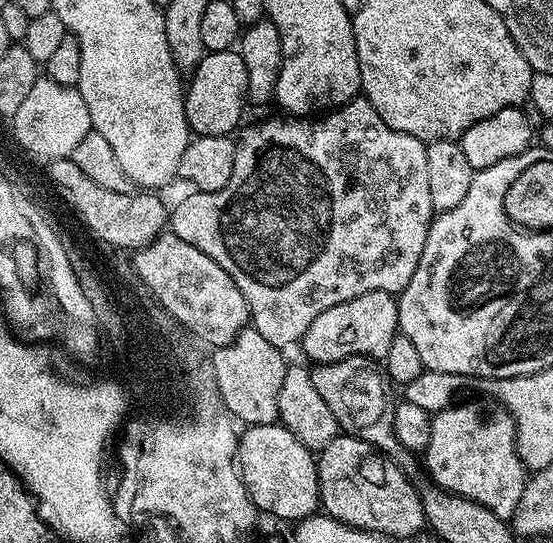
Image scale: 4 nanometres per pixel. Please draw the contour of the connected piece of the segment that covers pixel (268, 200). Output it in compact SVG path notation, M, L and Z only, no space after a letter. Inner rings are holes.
M359 94L354 99L348 101L347 104L342 105L342 107L319 115L317 118L282 119L286 120L262 120L259 124L250 125L247 123L241 129L241 132L243 131L242 137L237 137L234 146L232 178L228 178L228 186L223 186L220 190L212 190L211 192L187 191L187 196L175 208L173 205L172 211L168 216L168 228L169 231L175 232L180 238L184 238L184 242L188 242L188 246L196 246L196 250L204 250L204 254L208 254L208 258L212 258L212 262L216 262L220 266L224 266L224 270L228 270L232 282L236 282L236 286L240 286L240 294L244 294L244 302L248 302L250 324L260 334L260 338L265 338L267 342L272 342L272 346L286 350L289 349L289 344L297 345L301 341L302 335L308 330L308 326L312 326L313 320L320 314L324 314L324 310L328 310L328 306L336 306L340 302L348 302L352 298L360 298L360 294L368 294L372 290L401 294L404 286L408 286L408 282L412 282L412 274L416 274L416 266L420 262L420 254L424 252L424 242L428 238L430 222L434 219L436 213L432 206L432 193L428 187L428 154L426 153L426 144L423 140L416 138L412 134L404 134L403 132L392 130L392 126L388 126L388 122L384 122L384 118L380 118L380 114L376 114L376 109L372 107L372 102L368 102L365 96Z

